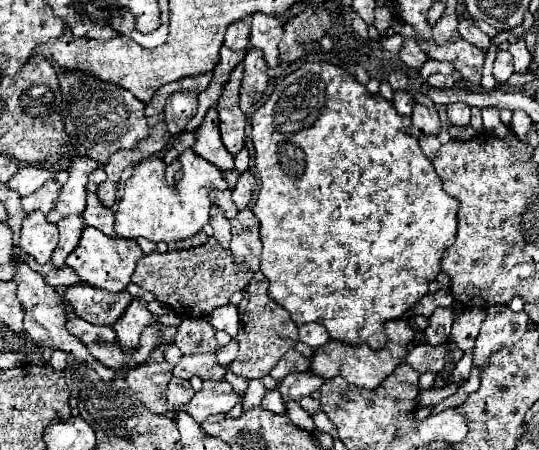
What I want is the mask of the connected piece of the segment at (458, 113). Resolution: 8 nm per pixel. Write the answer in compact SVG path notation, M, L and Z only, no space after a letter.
M457 102L457 104L447 104L447 116L451 120L451 124L457 124L457 126L467 126L469 124L469 106L463 104L463 102Z

